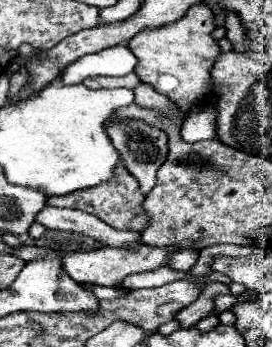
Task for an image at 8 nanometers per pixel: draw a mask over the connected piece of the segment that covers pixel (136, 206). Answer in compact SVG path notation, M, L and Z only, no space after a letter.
M126 168L114 176L114 180L108 180L106 184L98 184L98 188L84 188L82 192L70 192L70 196L52 196L46 200L48 206L58 206L58 208L76 208L88 214L98 216L106 224L118 228L118 230L136 230L140 232L146 226L146 216L142 212L142 200L144 196L138 190L138 182Z

